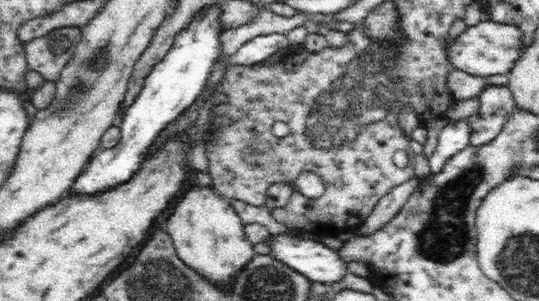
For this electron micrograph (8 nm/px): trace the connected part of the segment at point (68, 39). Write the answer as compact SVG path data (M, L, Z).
M65 26L31 39L26 43L26 62L29 69L37 71L49 81L56 82L62 69L73 57L74 47L80 37L80 27Z

